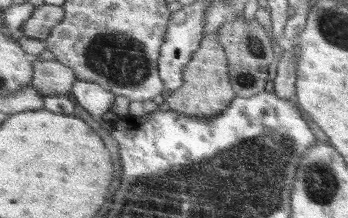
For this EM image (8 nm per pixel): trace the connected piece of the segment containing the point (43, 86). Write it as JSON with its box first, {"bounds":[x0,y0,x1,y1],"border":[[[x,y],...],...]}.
{"bounds":[31,59,78,96],"border":[[[39,59],[34,61],[34,67],[35,76],[31,85],[44,96],[71,94],[78,82],[74,70],[59,60]]]}

